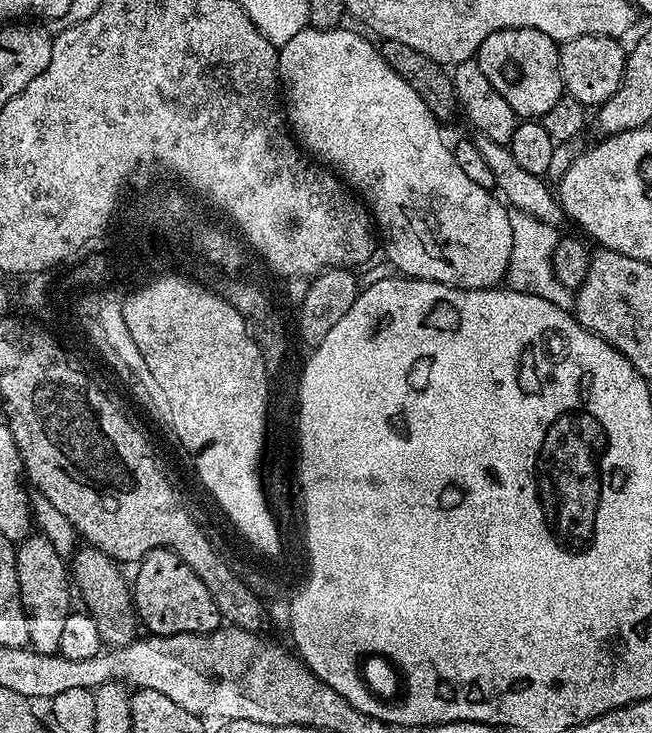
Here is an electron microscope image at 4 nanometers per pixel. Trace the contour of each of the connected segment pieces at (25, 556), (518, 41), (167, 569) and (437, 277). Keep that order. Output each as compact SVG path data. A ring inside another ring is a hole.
M32 534L19 541L16 550L16 573L20 601L26 614L28 644L38 654L57 655L62 629L69 612L74 608L74 588L70 583L69 565L64 558L58 556L54 546L44 535Z
M529 28L498 30L494 34L490 34L490 38L486 38L486 42L482 42L482 46L477 50L474 58L478 62L478 66L482 66L482 74L486 74L486 78L490 78L494 90L498 90L498 94L502 94L502 98L506 98L506 102L510 102L510 110L514 110L517 117L542 117L546 114L546 110L550 110L550 106L554 106L554 102L558 102L560 96L565 95L564 83L560 77L560 50L557 41L538 30Z
M156 548L139 561L136 580L131 581L132 602L136 605L136 614L141 625L144 624L154 636L173 636L174 634L203 634L214 632L221 627L222 617L210 590L182 562L176 552L168 548Z
M309 26L303 28L298 34L294 34L294 38L290 38L290 42L279 45L282 100L286 105L286 120L294 133L295 139L317 161L323 162L333 173L343 177L359 193L363 203L370 209L375 227L382 237L382 248L388 251L387 263L393 264L397 273L413 280L433 280L439 284L451 284L454 288L497 287L507 277L508 267L510 266L510 252L514 246L514 234L508 217L509 209L489 189L470 182L470 177L458 167L455 151L450 147L450 144L444 141L444 136L440 133L441 121L437 120L435 114L426 106L426 102L422 102L418 90L414 90L414 86L410 86L387 64L379 47L375 43L372 45L371 42L373 43L373 41L363 31L355 30L356 32L351 32L346 27L318 29Z

